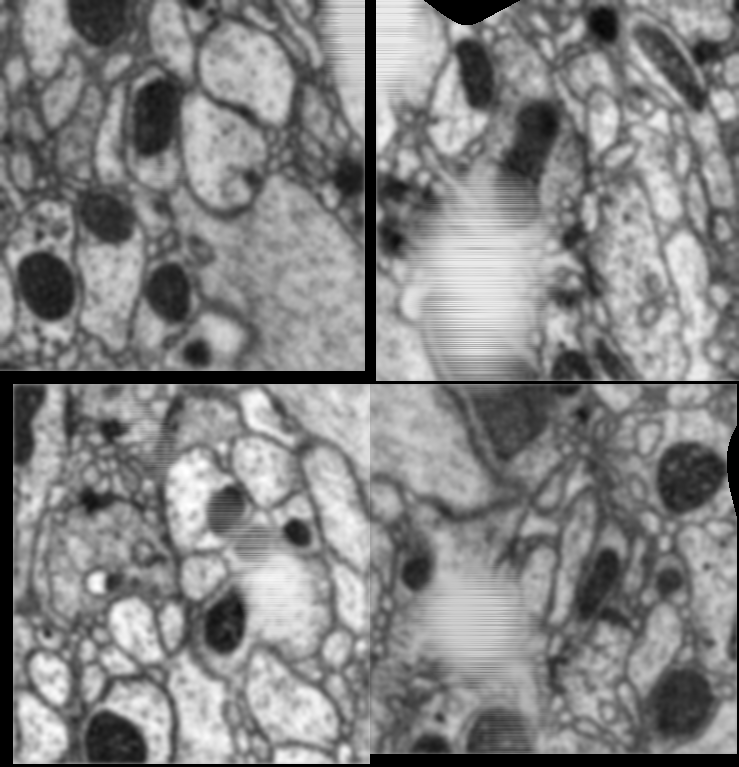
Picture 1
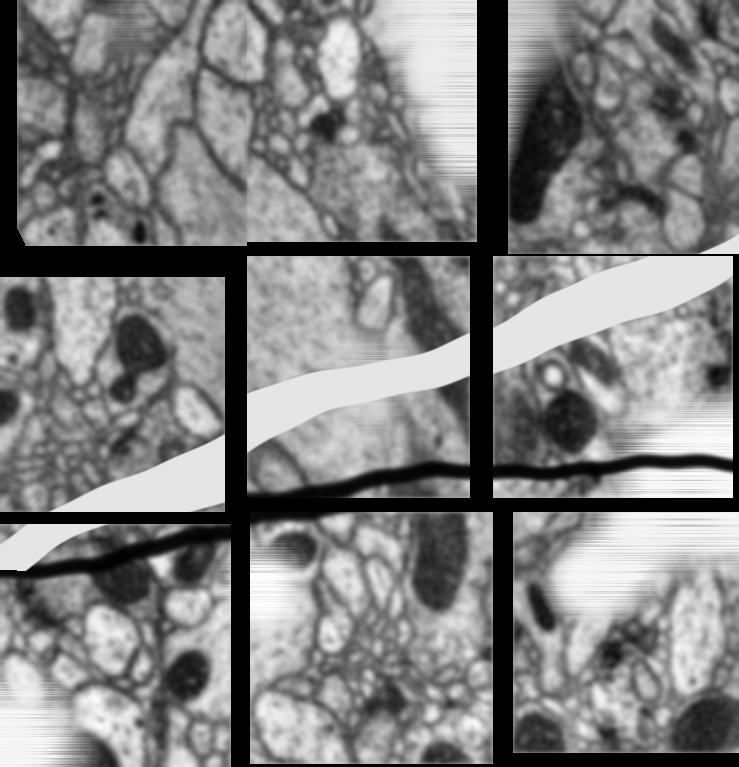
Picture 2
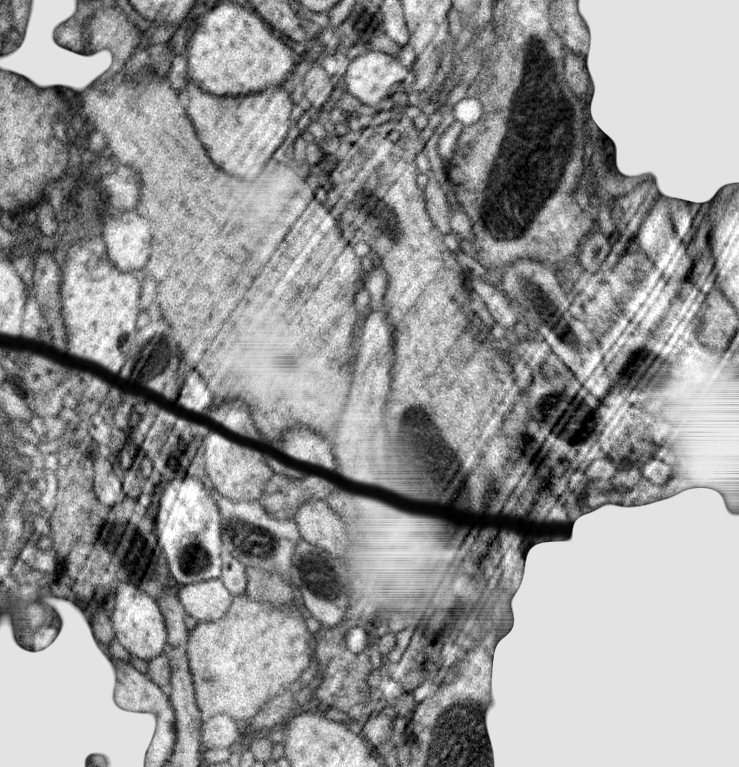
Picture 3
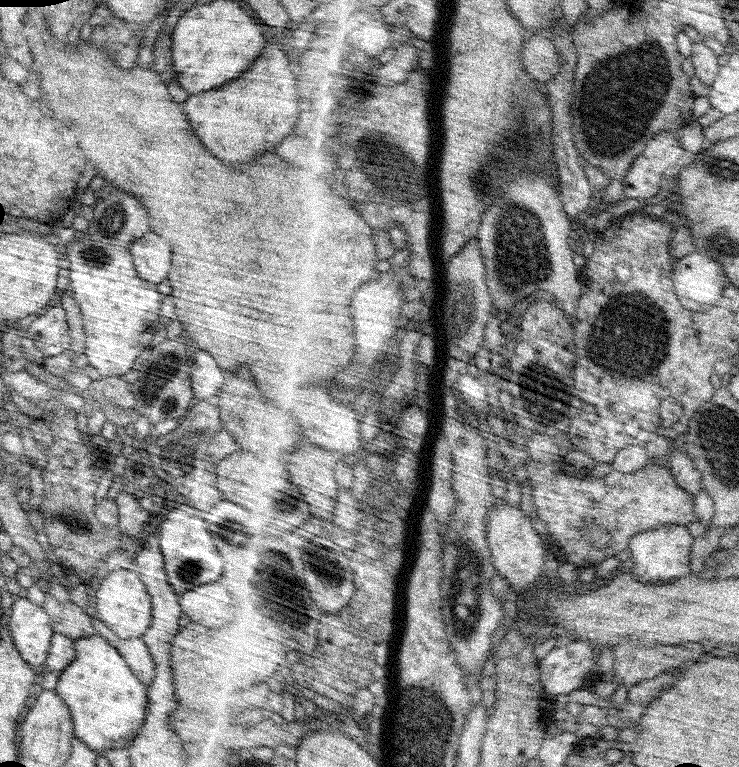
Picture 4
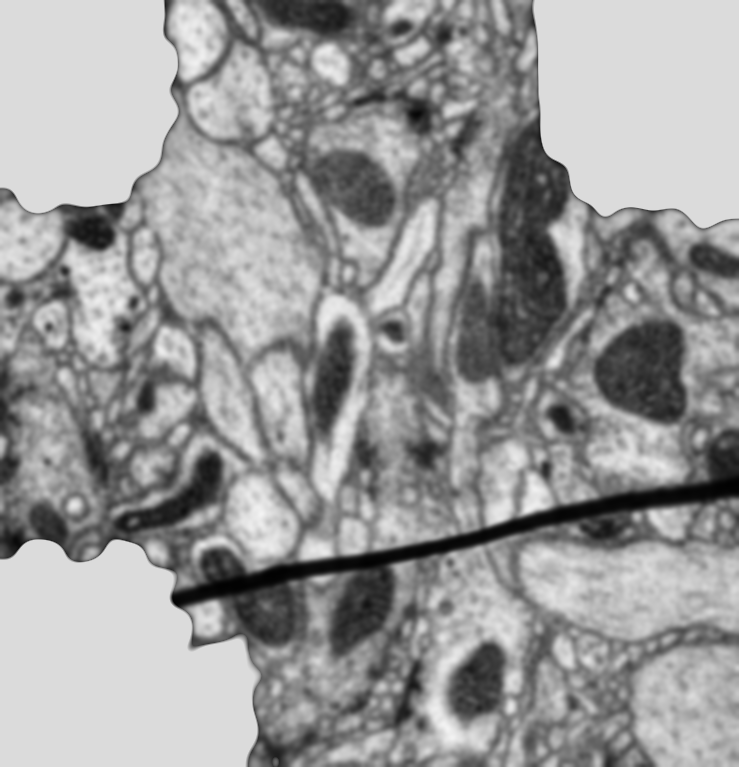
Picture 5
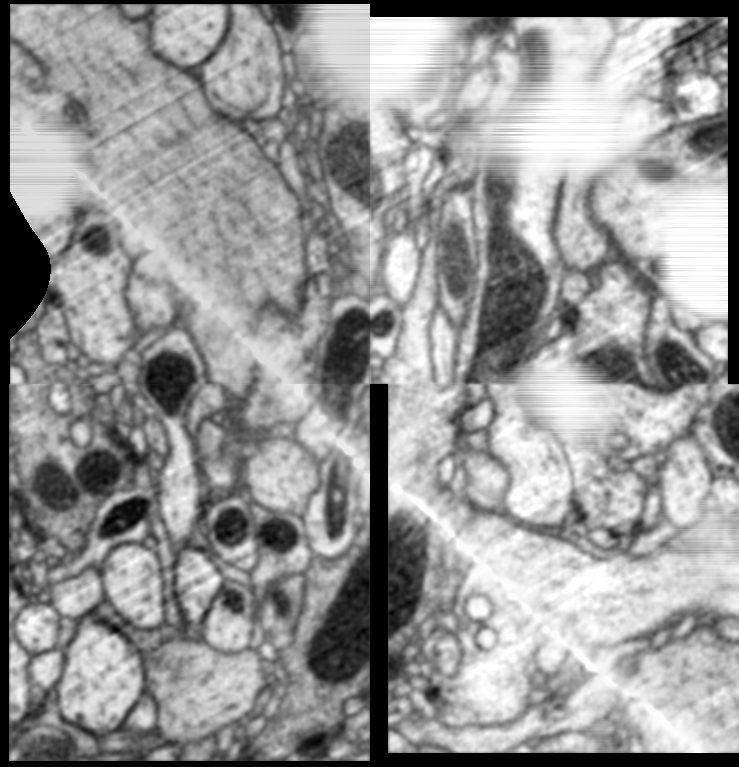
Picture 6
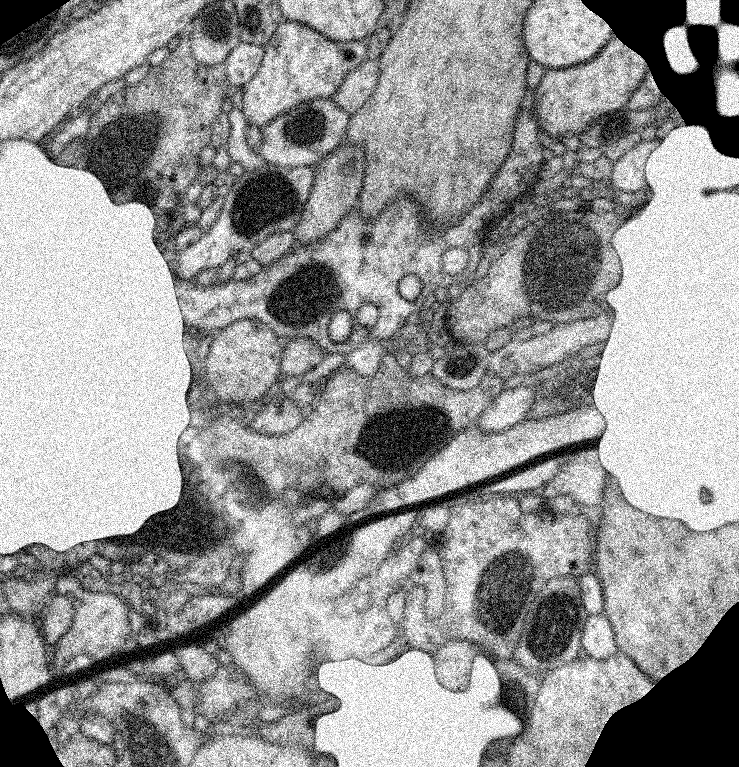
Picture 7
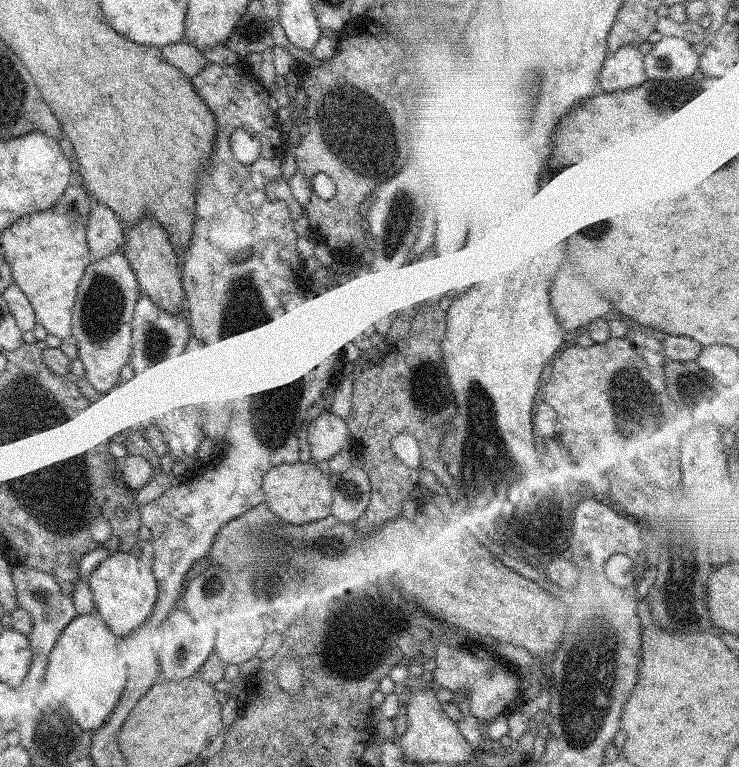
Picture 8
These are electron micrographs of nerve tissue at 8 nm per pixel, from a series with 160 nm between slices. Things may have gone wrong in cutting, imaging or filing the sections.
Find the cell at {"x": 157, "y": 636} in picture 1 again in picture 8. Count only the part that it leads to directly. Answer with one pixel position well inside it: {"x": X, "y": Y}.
{"x": 125, "y": 589}

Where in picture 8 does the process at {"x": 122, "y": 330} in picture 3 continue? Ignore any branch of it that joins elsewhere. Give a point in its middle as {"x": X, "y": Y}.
{"x": 49, "y": 254}

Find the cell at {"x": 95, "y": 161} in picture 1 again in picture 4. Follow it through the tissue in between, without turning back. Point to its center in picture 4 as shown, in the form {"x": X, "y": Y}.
{"x": 151, "y": 255}

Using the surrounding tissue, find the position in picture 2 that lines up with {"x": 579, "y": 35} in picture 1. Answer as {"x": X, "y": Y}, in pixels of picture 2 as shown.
{"x": 583, "y": 28}

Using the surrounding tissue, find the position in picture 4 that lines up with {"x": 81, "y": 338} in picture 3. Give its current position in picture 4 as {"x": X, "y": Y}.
{"x": 103, "y": 320}

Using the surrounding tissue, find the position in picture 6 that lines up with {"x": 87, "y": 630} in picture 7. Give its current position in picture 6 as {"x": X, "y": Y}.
{"x": 425, "y": 742}

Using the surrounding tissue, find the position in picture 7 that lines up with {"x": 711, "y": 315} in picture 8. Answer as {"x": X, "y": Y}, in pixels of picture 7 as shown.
{"x": 627, "y": 592}

